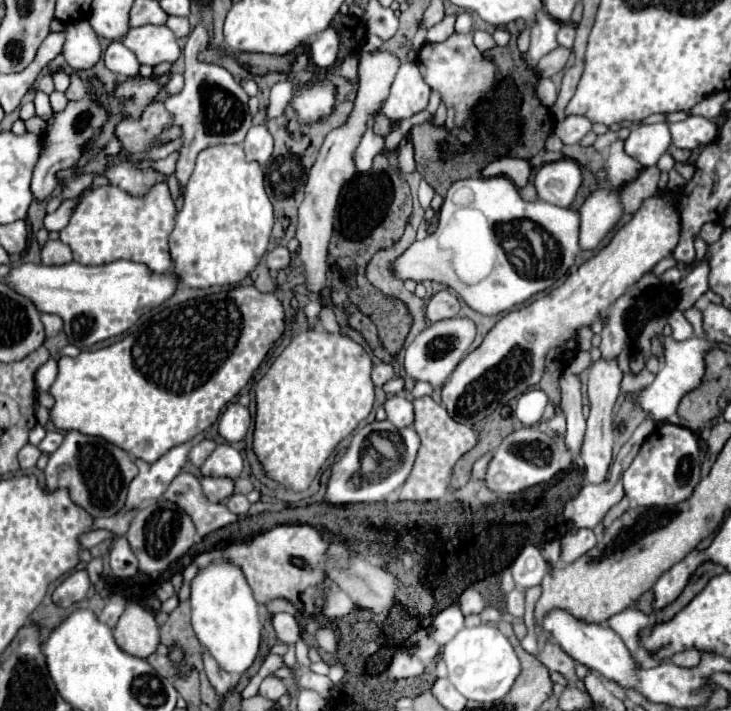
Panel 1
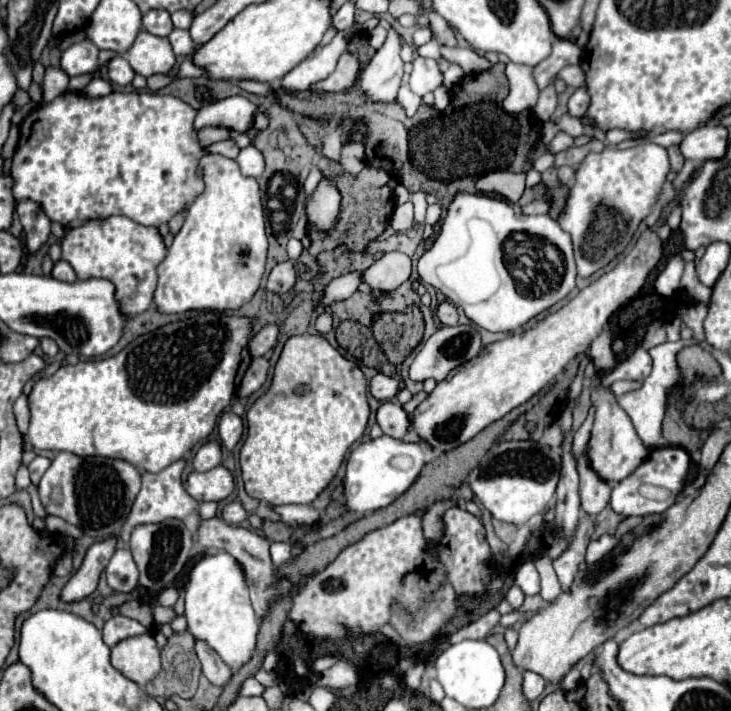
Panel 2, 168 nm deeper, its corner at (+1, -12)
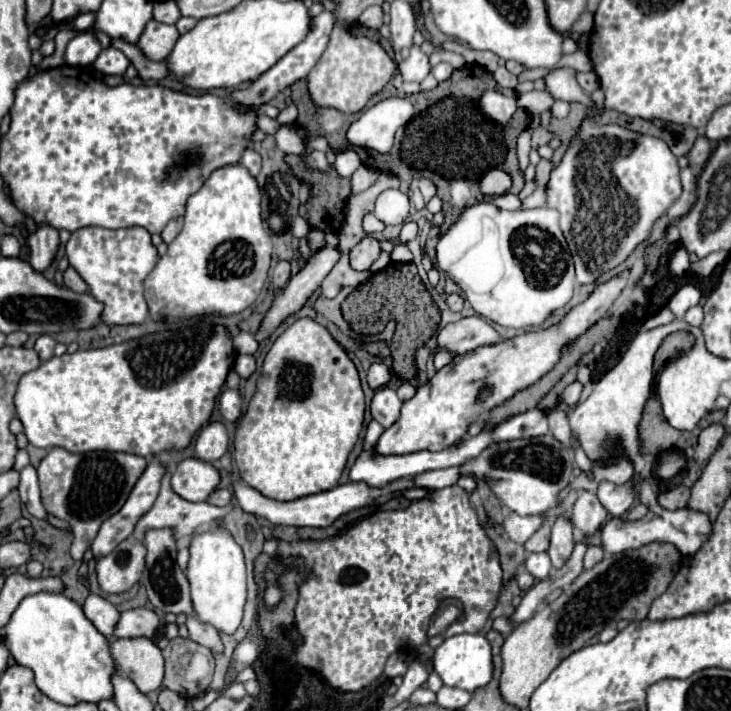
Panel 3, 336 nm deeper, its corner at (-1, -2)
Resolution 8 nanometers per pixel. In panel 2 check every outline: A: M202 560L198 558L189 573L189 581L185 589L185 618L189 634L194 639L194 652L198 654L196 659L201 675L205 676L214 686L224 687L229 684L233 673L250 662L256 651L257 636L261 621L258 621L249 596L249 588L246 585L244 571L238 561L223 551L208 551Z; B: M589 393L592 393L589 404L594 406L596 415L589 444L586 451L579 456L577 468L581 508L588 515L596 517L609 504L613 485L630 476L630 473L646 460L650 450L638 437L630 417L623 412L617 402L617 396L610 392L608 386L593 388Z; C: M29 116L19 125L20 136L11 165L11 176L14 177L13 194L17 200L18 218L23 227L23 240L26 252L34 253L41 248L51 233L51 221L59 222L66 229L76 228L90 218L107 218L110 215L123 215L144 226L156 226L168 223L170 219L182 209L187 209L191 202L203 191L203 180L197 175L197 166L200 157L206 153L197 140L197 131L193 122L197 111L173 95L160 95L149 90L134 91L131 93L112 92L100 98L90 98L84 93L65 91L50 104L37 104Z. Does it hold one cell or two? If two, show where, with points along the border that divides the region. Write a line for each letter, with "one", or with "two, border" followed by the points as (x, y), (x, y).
A: two, border (194, 641), (201, 640), (204, 642), (233, 672)
B: two, border (586, 450), (591, 467), (604, 479), (613, 484)
C: two, border (17, 201), (25, 198), (33, 199), (51, 220)

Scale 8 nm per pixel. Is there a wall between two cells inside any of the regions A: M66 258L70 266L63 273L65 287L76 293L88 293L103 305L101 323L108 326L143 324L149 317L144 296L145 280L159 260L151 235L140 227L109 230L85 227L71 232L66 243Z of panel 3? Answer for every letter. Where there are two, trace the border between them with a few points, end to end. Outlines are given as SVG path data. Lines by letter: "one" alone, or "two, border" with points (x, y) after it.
A: two, border (71, 265), (81, 278), (89, 290)

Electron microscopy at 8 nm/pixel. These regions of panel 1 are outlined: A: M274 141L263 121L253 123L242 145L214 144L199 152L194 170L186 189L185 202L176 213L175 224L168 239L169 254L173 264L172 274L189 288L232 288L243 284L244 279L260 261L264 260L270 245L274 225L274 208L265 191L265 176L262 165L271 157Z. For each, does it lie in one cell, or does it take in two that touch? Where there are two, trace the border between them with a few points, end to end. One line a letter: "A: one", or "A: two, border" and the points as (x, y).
A: two, border (242, 145), (245, 157), (261, 165)

